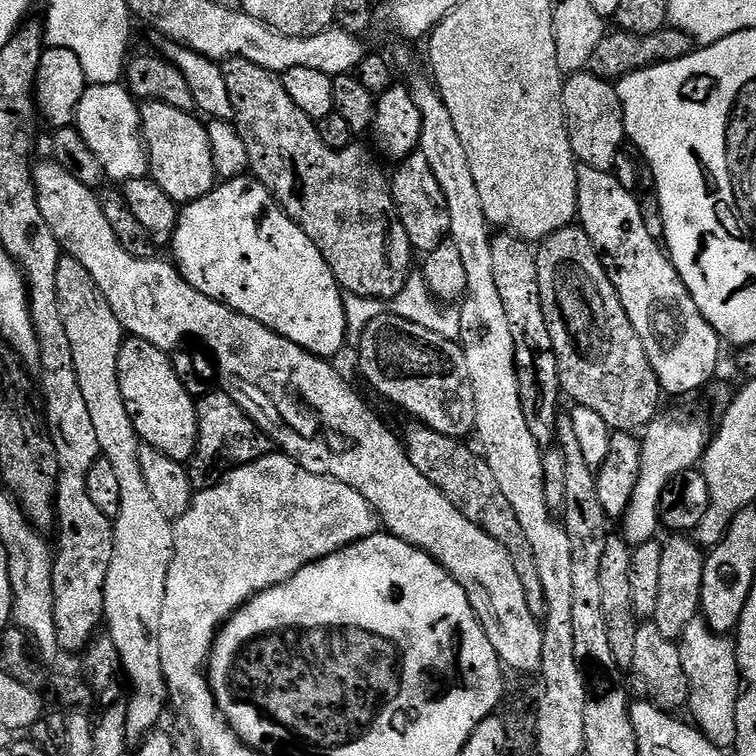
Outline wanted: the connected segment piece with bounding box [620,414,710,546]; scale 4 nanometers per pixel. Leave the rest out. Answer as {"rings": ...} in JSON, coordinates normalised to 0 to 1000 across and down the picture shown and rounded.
{"rings":[[[869,549],[868,554],[861,556],[845,578],[848,611],[844,616],[844,640],[839,643],[833,667],[820,688],[823,709],[836,722],[856,717],[869,708],[866,704],[873,698],[873,661],[885,636],[899,624],[919,620],[930,610],[937,593],[939,569],[937,571],[929,557],[915,550],[878,549]]]}

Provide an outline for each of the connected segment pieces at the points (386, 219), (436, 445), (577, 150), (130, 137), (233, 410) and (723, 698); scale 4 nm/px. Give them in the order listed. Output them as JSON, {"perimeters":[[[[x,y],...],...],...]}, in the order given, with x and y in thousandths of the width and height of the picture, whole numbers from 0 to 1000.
{"perimeters":[[[[310,74],[304,79],[295,81],[294,89],[299,103],[299,119],[304,119],[304,135],[310,135],[310,151],[312,152],[310,163],[317,175],[320,188],[325,188],[325,204],[328,205],[328,221],[332,231],[343,238],[347,246],[352,246],[354,255],[370,269],[370,276],[407,311],[410,320],[415,320],[415,325],[421,325],[423,344],[431,352],[437,352],[444,374],[459,390],[483,392],[491,397],[517,399],[529,388],[532,378],[537,378],[540,366],[546,364],[545,339],[548,340],[548,329],[542,315],[537,315],[537,304],[524,282],[524,269],[519,261],[515,229],[512,226],[508,229],[503,224],[501,214],[504,216],[504,213],[495,205],[493,197],[491,194],[487,194],[488,197],[480,196],[476,188],[468,188],[463,194],[452,198],[442,198],[437,193],[431,193],[431,188],[426,188],[423,181],[419,160],[411,159],[405,151],[399,151],[399,146],[394,146],[389,130],[384,130],[384,124],[378,122],[374,104],[366,97],[352,93],[347,87],[336,87],[336,82],[325,82],[319,74]]],[[[550,558],[532,571],[534,597],[538,598],[542,611],[565,632],[574,638],[622,690],[627,690],[653,717],[659,717],[672,730],[675,743],[680,743],[680,754],[685,758],[685,766],[690,769],[690,782],[696,786],[696,802],[701,804],[701,812],[706,817],[718,821],[722,807],[722,786],[717,783],[717,770],[712,766],[712,754],[706,749],[706,733],[701,717],[696,717],[696,706],[690,706],[690,690],[685,690],[685,680],[680,680],[680,669],[669,660],[669,653],[659,643],[653,632],[653,622],[640,610],[634,597],[623,598],[612,581],[590,574],[579,574],[579,569],[563,565],[562,561]]],[[[776,93],[753,99],[746,107],[746,160],[751,163],[751,181],[757,202],[774,222],[810,228],[810,216],[820,201],[820,194],[828,190],[825,179],[825,147],[813,115],[806,107],[780,99]]],[[[163,110],[140,114],[120,112],[103,135],[98,167],[108,183],[130,204],[130,214],[142,228],[144,239],[163,241],[197,231],[196,198],[188,184],[188,165],[181,134]]],[[[283,516],[259,529],[259,552],[262,553],[262,585],[253,608],[247,610],[249,631],[255,647],[282,646],[290,635],[310,619],[336,611],[356,602],[362,589],[354,577],[336,557],[327,550],[295,516]]],[[[923,817],[907,828],[897,848],[902,886],[910,898],[910,930],[915,937],[914,951],[926,970],[944,987],[959,992],[974,987],[974,930],[979,927],[981,901],[974,869],[974,853],[962,840],[943,836],[930,817]]]]}

